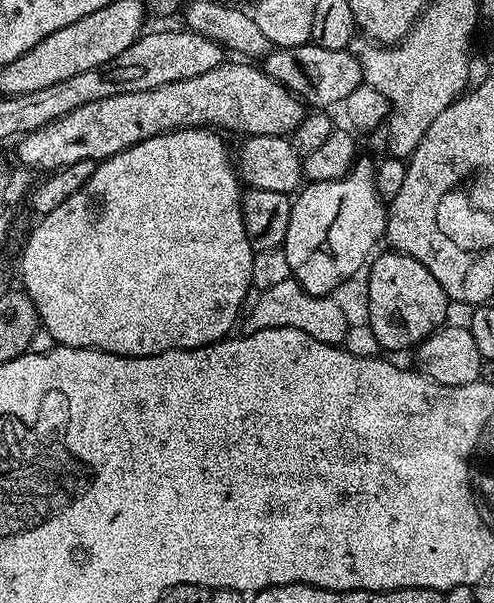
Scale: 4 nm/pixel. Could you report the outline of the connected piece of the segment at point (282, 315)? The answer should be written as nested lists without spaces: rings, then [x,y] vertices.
[[[295,278],[287,279],[262,291],[256,308],[249,315],[244,316],[242,325],[241,331],[244,336],[255,334],[257,331],[289,327],[303,330],[318,342],[329,343],[333,346],[342,344],[342,340],[349,331],[349,321],[345,311],[331,298],[331,295],[311,296]]]

